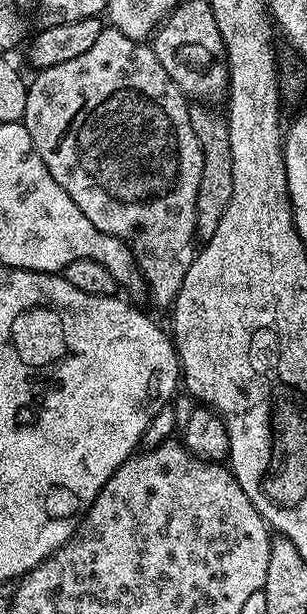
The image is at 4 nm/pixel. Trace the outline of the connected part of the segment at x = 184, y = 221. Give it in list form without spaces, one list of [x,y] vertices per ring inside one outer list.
[[[104,26],[101,37],[86,53],[78,57],[72,57],[62,65],[42,68],[34,80],[30,80],[27,96],[25,97],[25,113],[22,117],[22,125],[29,133],[35,152],[45,161],[53,181],[73,197],[73,205],[101,229],[101,233],[109,233],[117,237],[131,250],[135,259],[135,265],[139,269],[142,282],[147,283],[147,291],[151,299],[159,307],[170,308],[175,302],[177,293],[181,289],[181,281],[185,281],[185,273],[189,273],[189,265],[193,265],[197,254],[197,236],[195,233],[195,218],[197,217],[197,189],[201,185],[201,169],[203,168],[203,154],[201,145],[197,141],[197,133],[193,133],[193,125],[189,125],[189,99],[183,91],[165,73],[164,66],[155,56],[154,49],[143,41],[136,41],[125,37],[117,28]]]

